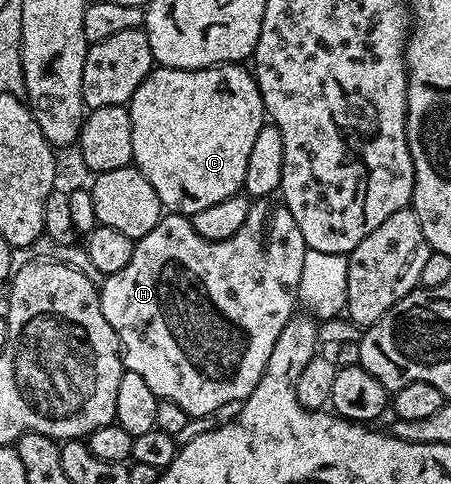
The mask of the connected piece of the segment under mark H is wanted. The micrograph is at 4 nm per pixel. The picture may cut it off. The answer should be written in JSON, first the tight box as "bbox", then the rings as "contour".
{"bbox":[98,199,308,418],"contour":[[[255,199],[249,207],[249,216],[241,231],[224,241],[210,241],[197,231],[193,231],[190,216],[168,212],[159,218],[157,227],[149,231],[149,235],[138,238],[133,251],[133,259],[121,267],[121,271],[108,273],[103,285],[98,286],[101,299],[101,311],[105,311],[105,319],[109,319],[109,327],[119,340],[119,348],[123,354],[123,367],[126,372],[141,375],[145,379],[149,391],[161,401],[172,401],[187,413],[188,418],[209,416],[225,410],[226,405],[242,403],[257,387],[265,367],[269,363],[269,355],[273,355],[273,343],[277,343],[277,335],[289,323],[289,319],[297,309],[298,283],[301,280],[301,269],[304,266],[305,253],[308,251],[305,239],[301,235],[301,227],[297,227],[297,219],[289,215],[289,207],[279,199]]]}

